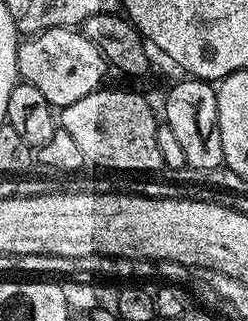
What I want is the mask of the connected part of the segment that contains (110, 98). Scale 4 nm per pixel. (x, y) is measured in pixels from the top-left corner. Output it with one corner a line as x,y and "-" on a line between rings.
98,87
91,95
64,106
59,113
60,128
75,139
90,166
102,165
105,171
138,169
141,175
148,174
145,173
148,169
160,170
162,164
157,142
159,121
153,118
152,107
137,93
105,88

